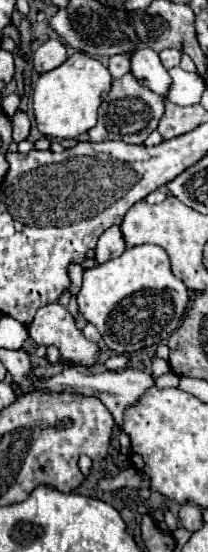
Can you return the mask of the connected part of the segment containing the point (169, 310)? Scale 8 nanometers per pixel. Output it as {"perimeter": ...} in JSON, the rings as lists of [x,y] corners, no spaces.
{"perimeter":[[[159,245],[129,247],[123,255],[85,269],[77,295],[81,315],[93,323],[107,349],[131,353],[167,341],[189,305],[187,287],[171,273],[169,257]]]}

